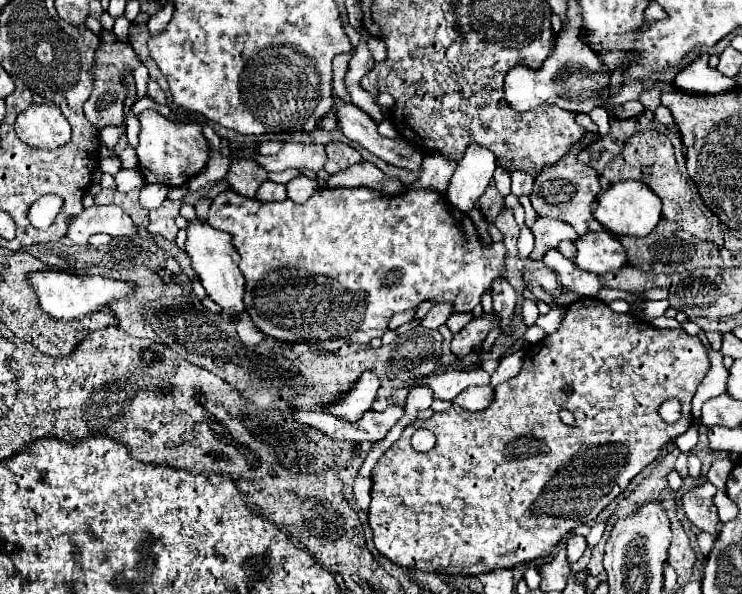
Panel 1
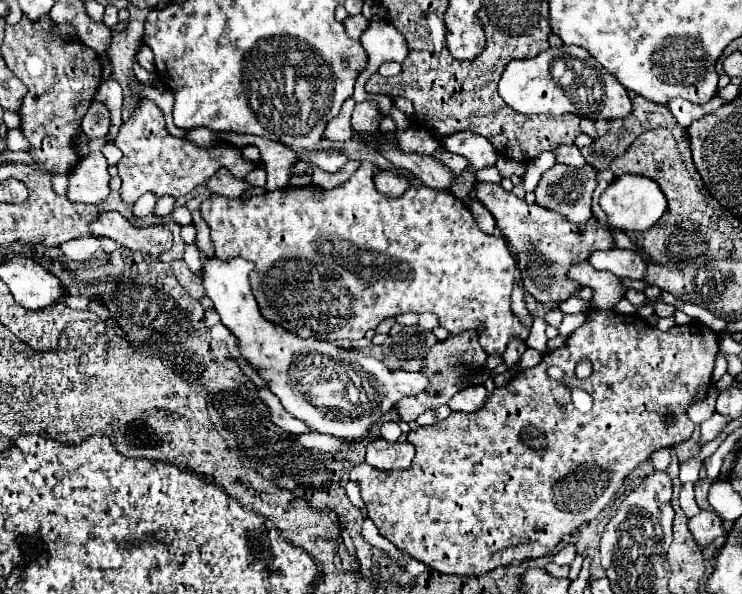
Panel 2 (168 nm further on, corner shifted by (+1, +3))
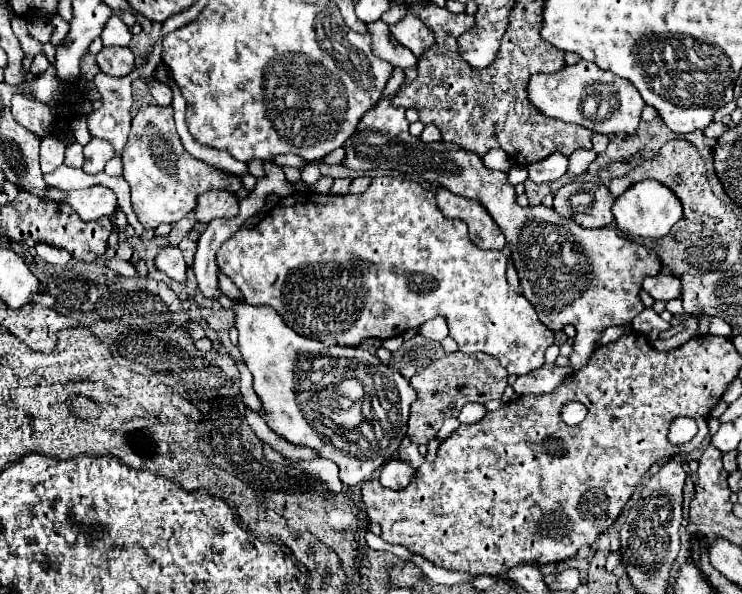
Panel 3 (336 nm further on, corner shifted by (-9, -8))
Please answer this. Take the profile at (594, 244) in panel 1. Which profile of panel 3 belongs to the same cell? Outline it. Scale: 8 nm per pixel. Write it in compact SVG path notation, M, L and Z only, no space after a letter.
M659 273L655 277L645 277L643 279L643 289L653 297L653 299L675 299L681 297L681 283L675 275L665 275Z

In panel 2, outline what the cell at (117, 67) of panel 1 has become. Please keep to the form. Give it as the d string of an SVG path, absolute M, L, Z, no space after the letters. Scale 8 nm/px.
M93 102L83 116L81 130L89 138L103 138L109 132L109 110L101 102Z

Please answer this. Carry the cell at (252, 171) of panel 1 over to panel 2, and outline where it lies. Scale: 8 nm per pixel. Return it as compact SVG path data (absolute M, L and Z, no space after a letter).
M221 168L213 178L207 182L207 190L211 194L221 194L225 198L239 198L247 188L251 188L245 180L233 178L233 174L227 168Z

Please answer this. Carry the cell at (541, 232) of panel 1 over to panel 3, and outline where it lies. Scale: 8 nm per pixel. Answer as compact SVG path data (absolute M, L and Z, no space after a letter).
M381 99L363 119L359 121L359 127L355 129L355 137L351 137L345 143L347 157L345 165L349 169L389 169L399 171L405 177L419 177L435 185L443 185L449 191L463 195L467 199L479 201L489 215L495 219L495 223L501 227L507 243L511 245L511 259L519 273L521 289L525 297L535 307L539 321L545 323L551 331L561 331L567 323L573 323L577 329L573 351L569 355L569 367L585 367L597 339L601 337L601 329L611 325L623 325L625 321L635 319L643 311L643 303L639 299L641 281L649 275L661 273L661 261L651 251L645 249L639 243L629 241L627 237L619 235L615 227L603 227L603 229L583 229L573 219L563 219L553 209L547 209L543 205L537 207L519 207L515 203L515 189L507 183L507 175L499 171L491 171L483 167L481 157L467 151L447 151L439 143L423 143L419 137L409 135L409 123L405 119L405 109L393 107L389 99Z

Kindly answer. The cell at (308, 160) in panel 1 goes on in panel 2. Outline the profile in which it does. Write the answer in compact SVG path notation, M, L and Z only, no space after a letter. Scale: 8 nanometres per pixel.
M139 100L133 108L133 114L127 122L121 124L119 134L115 138L117 148L123 152L119 160L119 178L121 178L121 200L133 206L145 192L155 194L157 198L169 194L173 198L185 196L195 190L199 184L209 180L219 168L227 168L235 178L245 178L257 164L241 158L241 150L237 146L217 146L211 150L203 150L193 146L185 138L175 138L165 130L163 112L151 100Z

